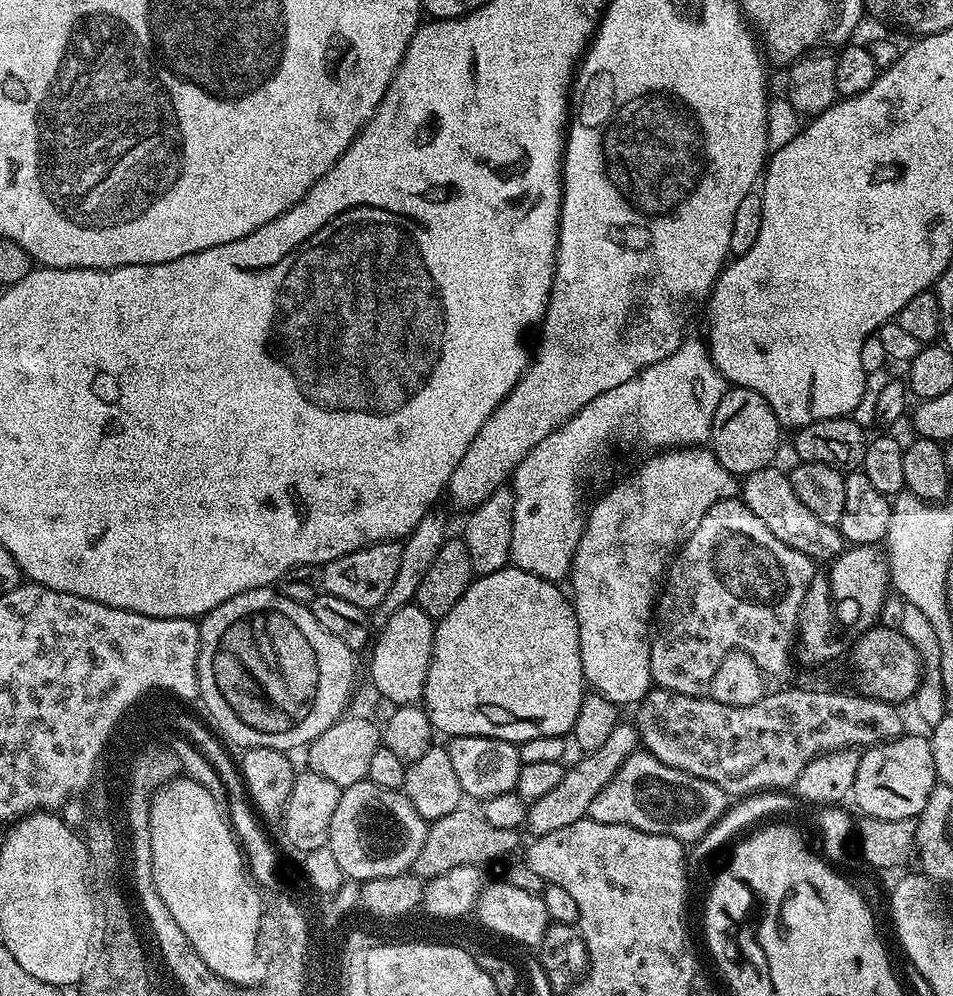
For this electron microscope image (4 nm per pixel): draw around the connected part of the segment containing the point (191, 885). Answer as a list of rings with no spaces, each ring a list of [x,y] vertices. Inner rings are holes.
[[[173,778],[167,784],[161,784],[159,789],[150,796],[150,821],[152,829],[150,830],[150,854],[152,855],[152,869],[154,870],[154,886],[158,894],[162,894],[162,902],[166,902],[166,907],[170,909],[170,915],[178,926],[182,926],[182,931],[189,940],[189,945],[194,948],[202,958],[206,966],[225,980],[260,980],[260,968],[256,965],[256,956],[252,956],[252,936],[256,936],[256,896],[252,896],[253,881],[246,871],[244,854],[240,845],[222,811],[222,805],[214,802],[210,798],[210,792],[204,786],[198,786],[196,782],[187,778]]]

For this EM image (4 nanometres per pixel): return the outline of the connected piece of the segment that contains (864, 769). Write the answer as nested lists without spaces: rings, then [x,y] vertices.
[[[905,734],[897,740],[876,744],[860,752],[851,799],[856,800],[864,816],[883,820],[912,820],[919,817],[937,783],[931,739],[927,735]]]

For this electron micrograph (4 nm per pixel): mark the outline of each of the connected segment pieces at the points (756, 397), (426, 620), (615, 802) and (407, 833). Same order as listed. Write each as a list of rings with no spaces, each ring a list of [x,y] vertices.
[[[732,386],[725,391],[722,402],[718,402],[718,410],[714,410],[710,451],[733,476],[743,478],[754,470],[769,467],[775,461],[772,459],[780,448],[780,432],[782,426],[762,394]]]
[[[416,603],[404,604],[385,624],[379,625],[374,639],[370,644],[372,657],[368,660],[368,672],[372,675],[372,684],[389,700],[389,705],[399,706],[401,704],[420,704],[424,699],[424,687],[426,686],[426,674],[430,670],[430,658],[432,657],[432,647],[434,646],[434,620],[416,605]]]
[[[637,750],[626,758],[618,772],[602,787],[588,810],[587,819],[607,824],[625,824],[650,834],[678,838],[685,846],[695,845],[724,817],[730,797],[714,782],[674,770],[658,762],[649,752]]]
[[[366,779],[341,791],[338,810],[334,810],[334,819],[330,822],[326,846],[334,854],[338,866],[344,871],[347,879],[363,882],[374,878],[403,876],[411,869],[414,858],[418,858],[418,850],[422,850],[426,842],[428,825],[429,821],[423,820],[418,810],[410,806],[403,791],[386,790],[382,786],[374,786]]]

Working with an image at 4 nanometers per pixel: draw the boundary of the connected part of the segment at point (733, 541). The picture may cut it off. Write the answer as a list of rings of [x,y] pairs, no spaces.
[[[743,499],[720,500],[714,506],[710,506],[710,510],[706,510],[702,522],[698,522],[694,534],[690,534],[690,538],[686,538],[686,542],[680,545],[674,562],[669,563],[666,579],[656,601],[654,631],[651,633],[652,649],[650,650],[650,674],[653,685],[687,696],[707,697],[711,693],[714,674],[718,674],[718,666],[722,666],[722,660],[726,658],[726,654],[734,651],[750,654],[750,658],[754,658],[754,662],[760,667],[760,671],[764,673],[765,677],[772,678],[772,676],[782,675],[792,660],[792,652],[794,656],[794,645],[797,643],[800,627],[800,608],[804,605],[808,587],[816,577],[817,571],[817,565],[809,556],[778,542],[778,538],[774,538],[774,534],[770,534],[766,522],[762,522],[762,518],[758,518],[758,514],[754,514],[754,510],[747,508]]]

